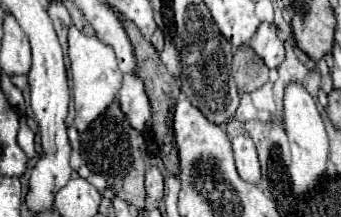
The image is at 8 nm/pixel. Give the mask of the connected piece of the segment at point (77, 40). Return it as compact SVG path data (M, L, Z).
M75 26L69 28L69 62L71 62L71 76L73 76L73 102L77 110L75 128L83 132L117 98L123 72L117 66L113 48L109 48L95 36L85 36Z

